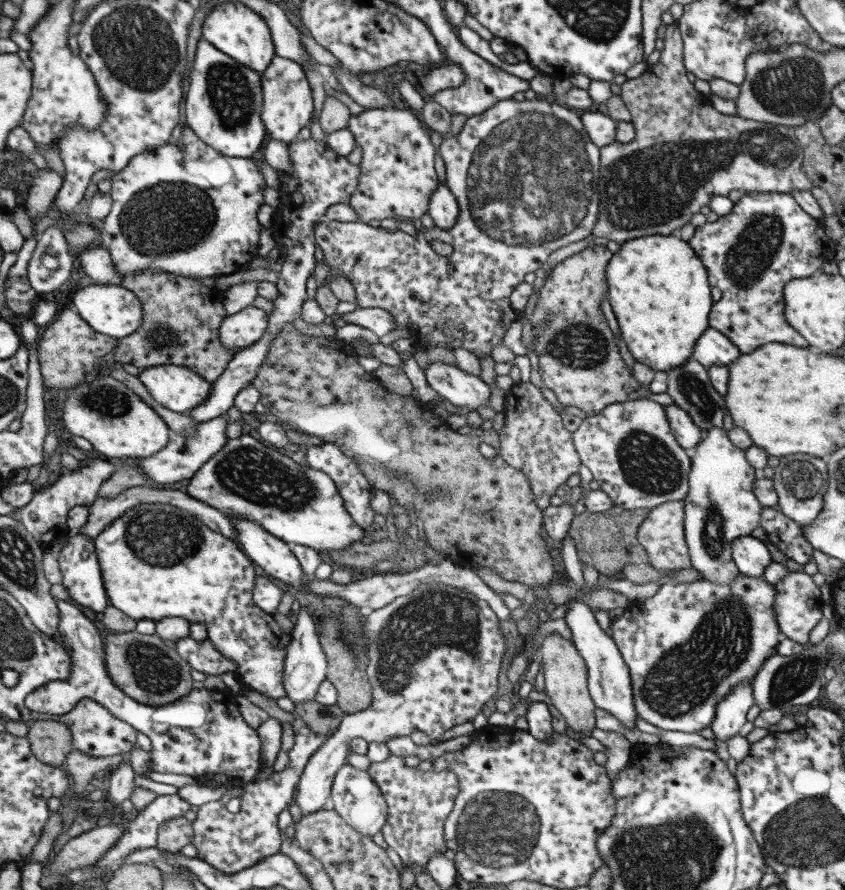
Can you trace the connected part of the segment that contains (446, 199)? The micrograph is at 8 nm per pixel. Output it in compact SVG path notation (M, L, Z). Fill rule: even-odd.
M438 184L428 200L426 213L441 233L450 229L455 222L459 207L446 184Z

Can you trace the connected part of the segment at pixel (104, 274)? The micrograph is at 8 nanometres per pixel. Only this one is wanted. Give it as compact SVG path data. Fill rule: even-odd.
M95 244L93 248L78 253L82 270L94 280L94 284L118 285L121 282L123 274L113 268L111 255L106 249Z

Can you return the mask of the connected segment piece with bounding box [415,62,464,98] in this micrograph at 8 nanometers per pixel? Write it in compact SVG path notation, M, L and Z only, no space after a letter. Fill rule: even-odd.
M444 62L440 66L432 67L428 75L418 80L415 87L424 98L432 98L440 90L459 86L463 79L464 74L460 66Z

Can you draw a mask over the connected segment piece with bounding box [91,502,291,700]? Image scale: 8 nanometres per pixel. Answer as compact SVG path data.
M159 502L141 503L129 508L91 541L107 604L135 622L141 619L157 622L163 618L178 617L190 624L203 624L206 638L211 641L213 648L223 658L235 662L234 675L241 685L273 700L286 696L282 683L283 662L291 636L280 630L272 616L252 602L255 569L250 558L243 554L235 542L213 532L186 510Z

